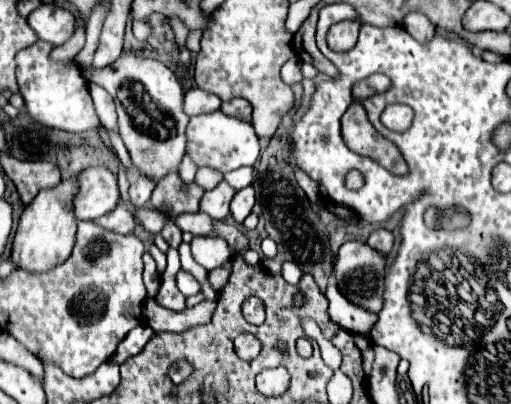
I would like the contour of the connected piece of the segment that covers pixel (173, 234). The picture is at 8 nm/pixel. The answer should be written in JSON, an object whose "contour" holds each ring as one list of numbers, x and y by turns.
{"contour":[[169,220,169,222,163,226,161,236,163,236,163,238,167,240,167,244,173,246,173,248,177,248,177,246,181,244,181,228,179,228,173,220]]}

